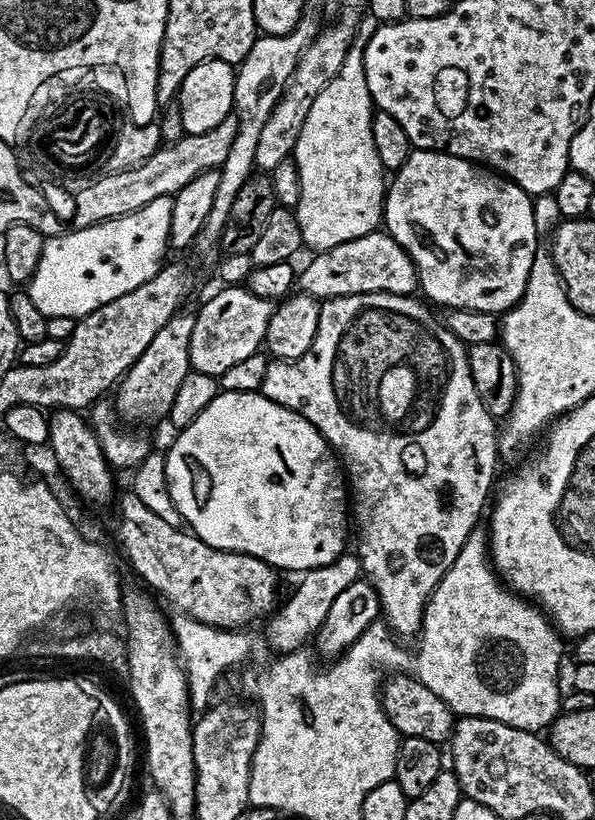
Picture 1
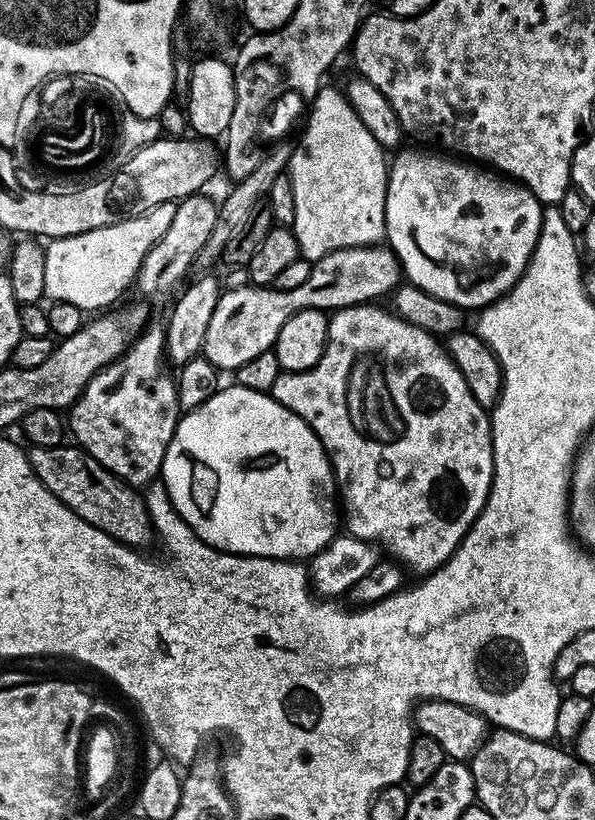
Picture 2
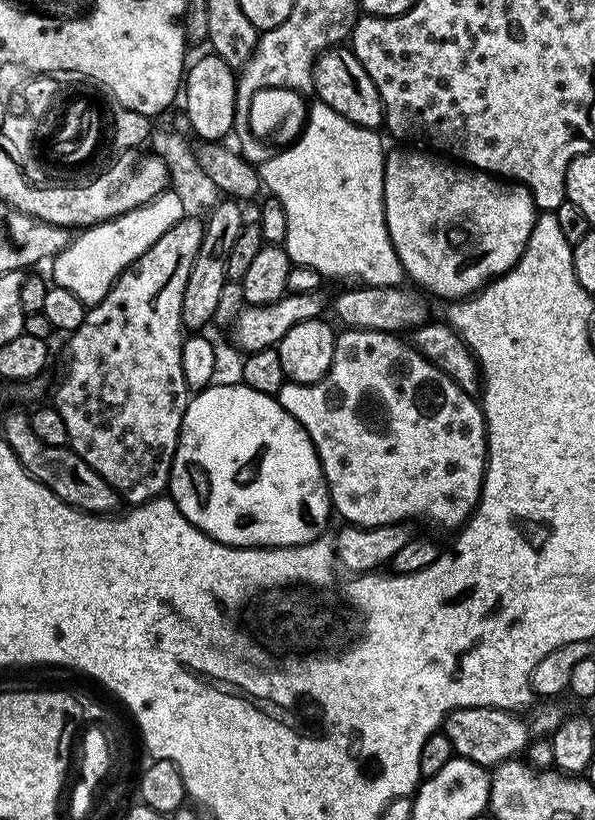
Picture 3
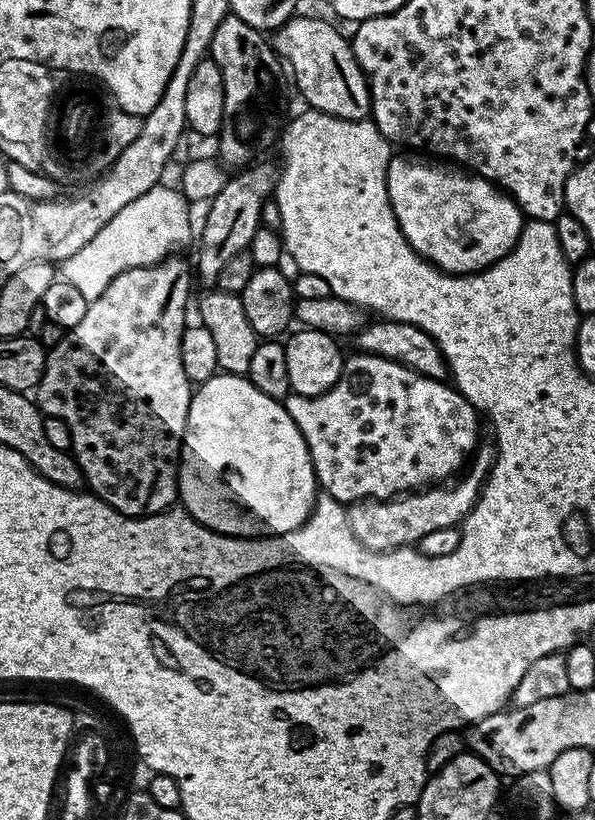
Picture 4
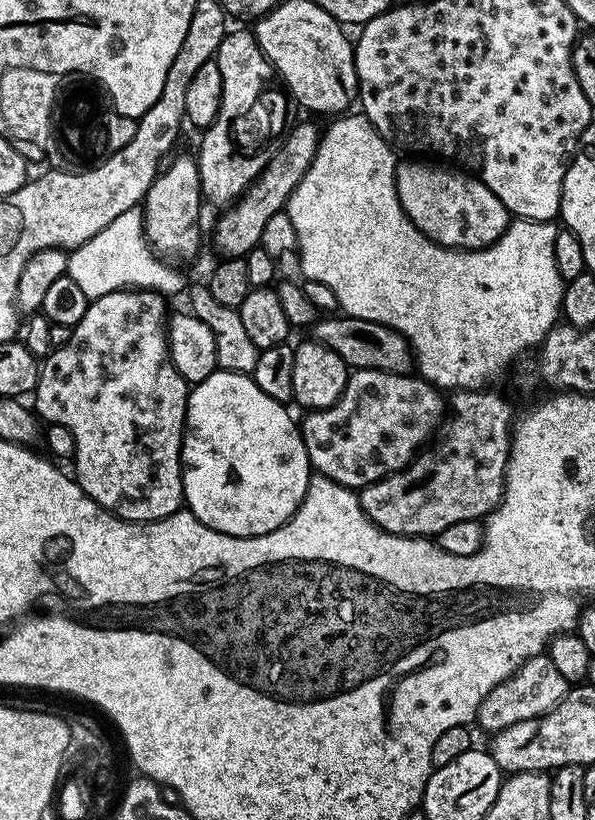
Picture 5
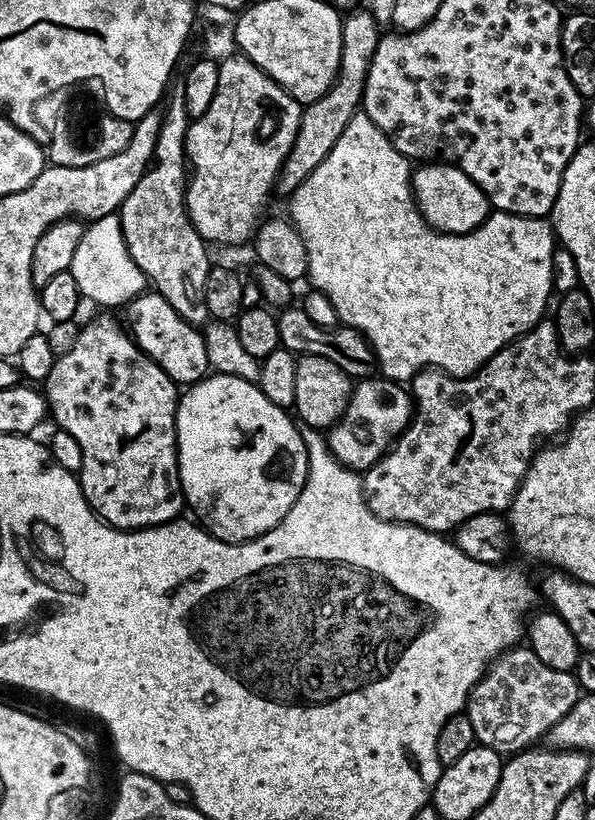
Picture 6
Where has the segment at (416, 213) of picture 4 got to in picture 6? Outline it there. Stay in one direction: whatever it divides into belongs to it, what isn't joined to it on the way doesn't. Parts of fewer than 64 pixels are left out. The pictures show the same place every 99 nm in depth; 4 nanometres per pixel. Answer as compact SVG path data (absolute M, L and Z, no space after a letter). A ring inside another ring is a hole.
M424 162L412 170L412 198L424 221L438 232L466 234L482 226L490 215L488 195L453 164Z

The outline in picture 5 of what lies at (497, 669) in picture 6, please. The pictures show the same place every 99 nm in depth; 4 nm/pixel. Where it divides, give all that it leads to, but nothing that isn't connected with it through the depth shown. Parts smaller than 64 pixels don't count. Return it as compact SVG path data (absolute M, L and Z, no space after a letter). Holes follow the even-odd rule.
M547 654L530 658L510 678L498 682L486 698L482 698L480 708L476 712L475 723L481 724L488 734L495 734L506 730L506 726L514 726L516 722L526 722L530 718L538 718L558 706L562 698L566 698L569 682L562 678L562 673L550 662Z

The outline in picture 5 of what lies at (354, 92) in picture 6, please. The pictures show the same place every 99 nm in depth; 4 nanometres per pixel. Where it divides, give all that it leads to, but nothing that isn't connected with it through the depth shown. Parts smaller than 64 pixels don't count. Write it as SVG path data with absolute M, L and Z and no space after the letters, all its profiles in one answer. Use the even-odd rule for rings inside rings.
M308 120L301 124L293 123L256 181L243 192L235 204L221 211L224 213L216 224L216 244L224 251L225 257L244 258L252 248L259 245L266 222L274 218L274 214L285 211L292 192L310 168L310 162L314 160L314 154L320 145L321 135L321 125L311 124Z

